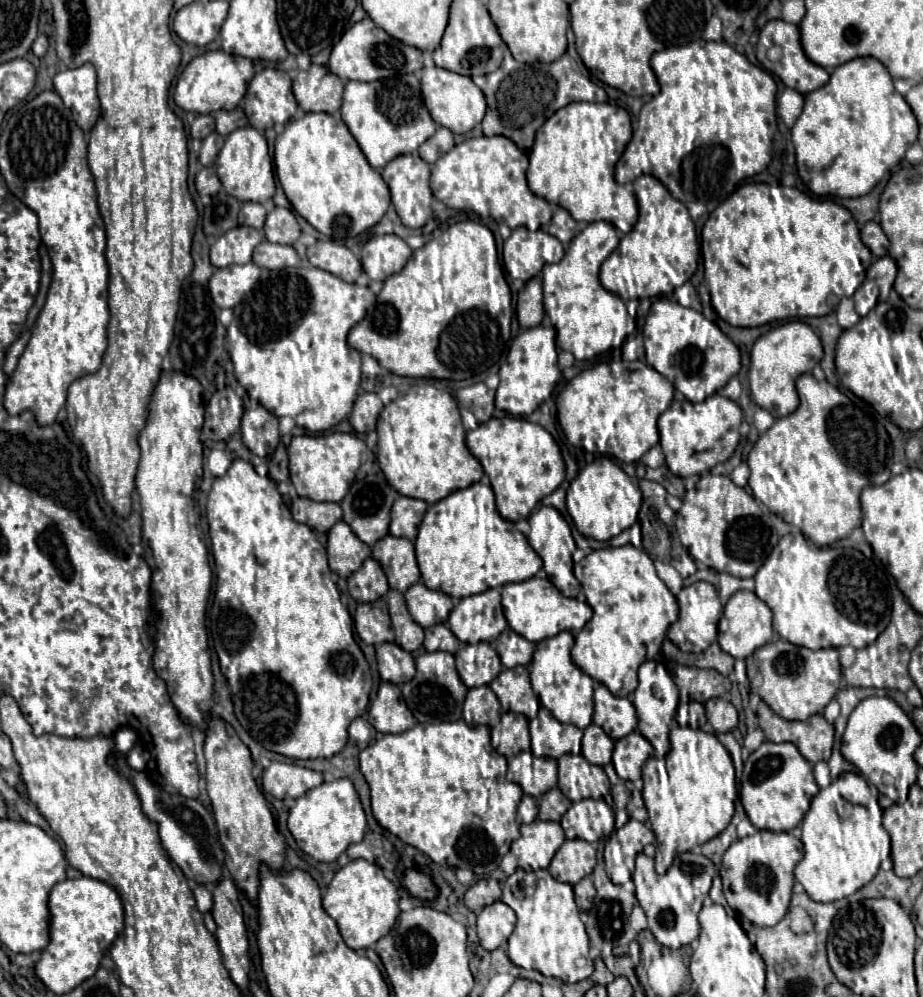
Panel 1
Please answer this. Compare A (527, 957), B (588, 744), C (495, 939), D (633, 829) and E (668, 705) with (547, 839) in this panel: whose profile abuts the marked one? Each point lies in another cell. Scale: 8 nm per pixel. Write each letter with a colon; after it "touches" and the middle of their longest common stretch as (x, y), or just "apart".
A: touches (532, 870)
B: apart
C: apart
D: apart
E: apart

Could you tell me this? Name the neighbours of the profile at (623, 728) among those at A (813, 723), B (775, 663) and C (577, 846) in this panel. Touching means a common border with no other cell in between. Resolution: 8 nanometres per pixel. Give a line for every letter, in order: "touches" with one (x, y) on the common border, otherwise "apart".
A: apart
B: apart
C: apart

